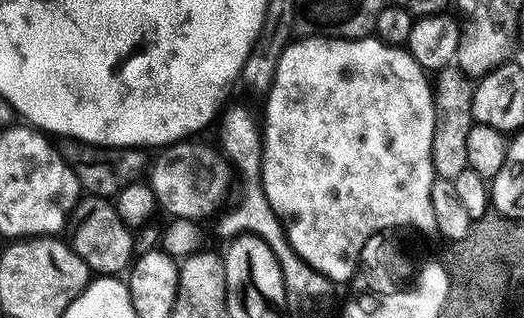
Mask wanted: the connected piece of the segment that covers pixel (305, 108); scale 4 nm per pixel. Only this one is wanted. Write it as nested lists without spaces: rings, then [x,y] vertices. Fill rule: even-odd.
[[[304,36],[301,39],[301,42],[290,41],[282,52],[277,64],[277,74],[266,95],[268,103],[264,106],[264,122],[262,118],[264,155],[260,165],[260,187],[264,189],[270,208],[274,208],[274,212],[280,217],[294,252],[298,252],[298,256],[302,256],[306,264],[325,274],[334,284],[341,284],[340,282],[348,284],[356,276],[362,248],[371,238],[388,232],[384,230],[392,230],[395,226],[409,226],[420,234],[430,234],[430,236],[436,234],[434,208],[430,204],[430,184],[434,177],[431,166],[431,140],[434,133],[433,83],[404,46],[391,46],[389,42],[381,42],[375,36],[367,38]]]

